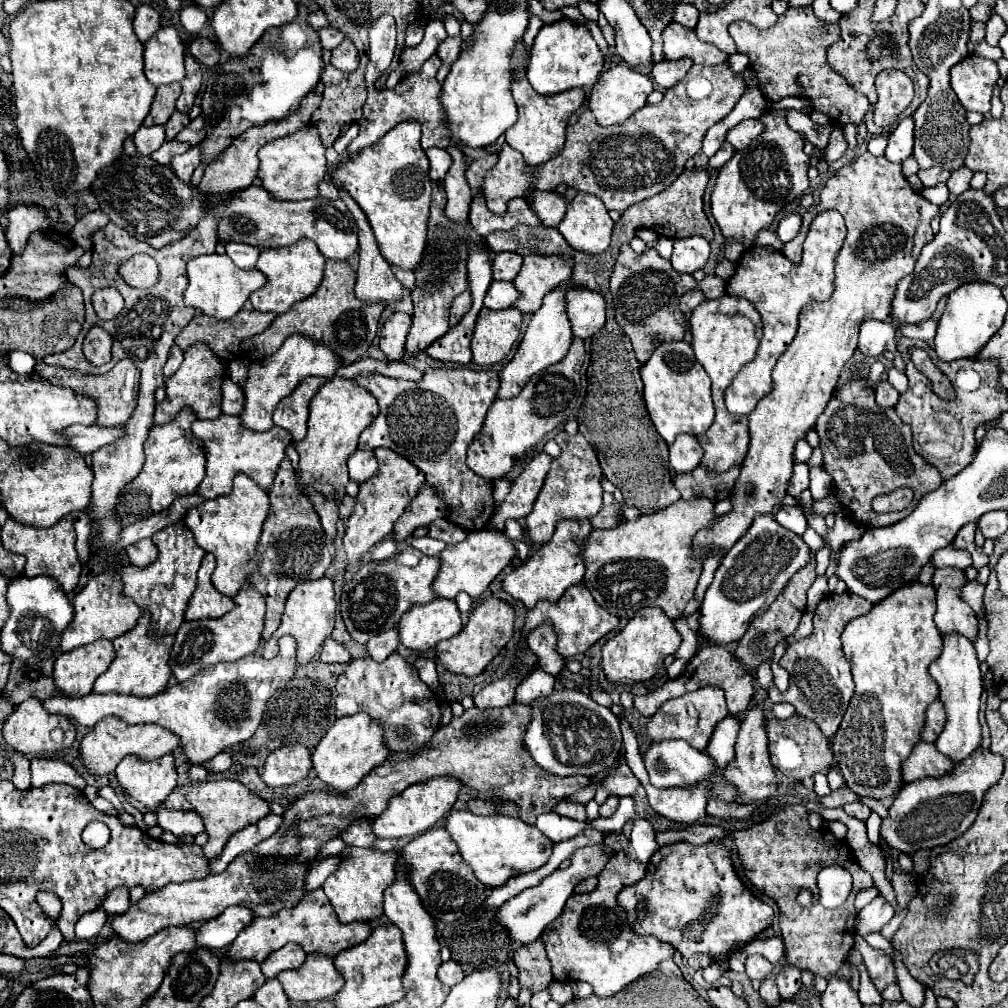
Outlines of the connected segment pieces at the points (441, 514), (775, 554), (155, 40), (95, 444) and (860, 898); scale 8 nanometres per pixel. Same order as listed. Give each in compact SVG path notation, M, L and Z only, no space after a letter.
M426 484L404 510L404 514L396 520L392 536L394 540L406 540L414 532L414 528L428 526L432 520L438 518L446 518L446 512L448 510L444 508L444 502L436 496L434 488Z
M770 514L756 516L748 532L738 540L720 562L712 584L708 586L700 606L698 636L708 644L738 642L752 618L756 618L774 602L790 576L804 568L810 560L810 548L794 532L782 528Z
M172 26L160 28L144 46L144 72L150 84L162 86L184 78L184 46Z
M72 426L66 430L66 436L70 440L68 448L86 456L96 452L98 448L112 444L124 434L124 426Z
M875 887L859 892L854 901L857 912L860 912L860 910L869 904L878 894L879 892Z

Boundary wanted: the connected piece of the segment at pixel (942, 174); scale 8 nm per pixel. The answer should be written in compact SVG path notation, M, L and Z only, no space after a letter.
M944 168L918 170L918 178L922 180L924 188L930 188L930 186L936 186L936 184L940 184L940 182L948 182L948 178L950 178L950 170L944 170Z

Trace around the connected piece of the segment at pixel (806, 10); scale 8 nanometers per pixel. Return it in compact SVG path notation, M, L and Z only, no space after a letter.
M812 6L788 8L768 30L758 30L744 20L732 22L730 36L734 38L738 52L750 58L750 68L756 72L770 102L778 102L786 96L806 96L812 100L814 110L828 114L830 120L840 120L842 126L858 126L870 110L866 96L860 96L854 88L848 88L848 82L830 68L826 50L838 40L840 28L836 24L820 22L814 16Z

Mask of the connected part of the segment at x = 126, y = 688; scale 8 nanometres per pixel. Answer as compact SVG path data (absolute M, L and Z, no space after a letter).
M142 612L142 616L138 618L138 624L126 632L124 636L112 640L114 648L116 648L116 658L110 664L110 668L100 674L100 678L94 684L94 692L96 694L108 694L108 692L118 692L118 694L136 694L142 698L148 696L156 696L158 692L162 692L170 680L170 666L168 666L168 658L170 658L170 648L174 642L172 634L164 634L164 636L150 636L150 626L152 620L148 616L148 612Z

